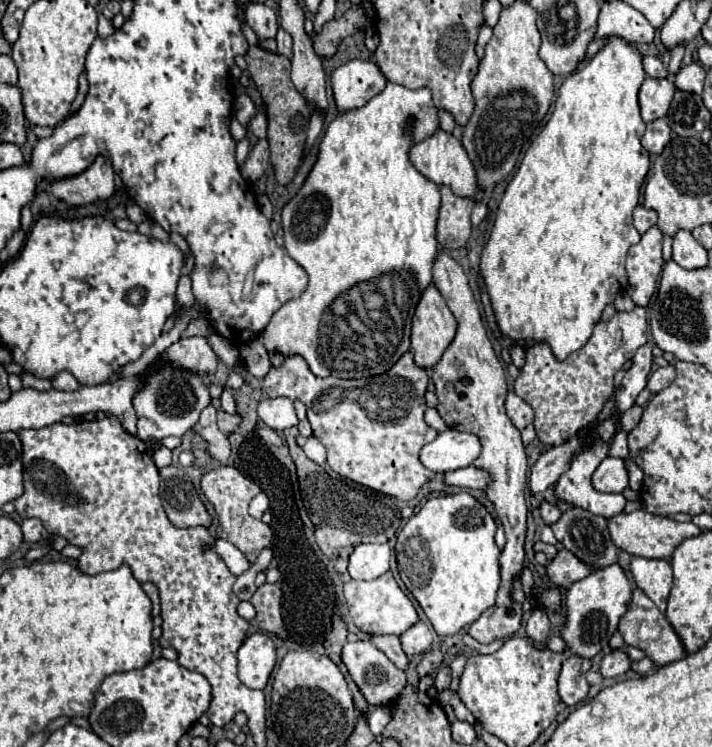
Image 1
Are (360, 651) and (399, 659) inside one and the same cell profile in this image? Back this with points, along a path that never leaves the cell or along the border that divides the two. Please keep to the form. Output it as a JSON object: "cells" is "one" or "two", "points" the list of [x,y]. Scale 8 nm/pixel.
{"cells":"two","points":[[365,637],[368,639],[368,642],[371,642],[376,648],[384,652],[400,670],[404,671]]}

